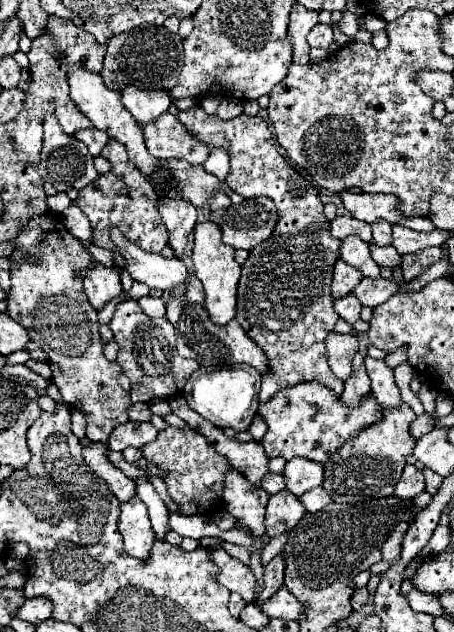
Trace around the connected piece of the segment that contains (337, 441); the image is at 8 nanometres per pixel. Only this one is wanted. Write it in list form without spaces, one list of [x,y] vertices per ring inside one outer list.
[[[299,383],[295,387],[281,389],[271,397],[271,401],[259,407],[259,415],[269,425],[267,433],[261,439],[267,457],[303,457],[315,463],[325,463],[333,451],[337,451],[351,435],[357,435],[367,423],[375,423],[377,411],[381,409],[375,403],[375,397],[369,395],[361,407],[349,409],[339,403],[337,395],[319,383]]]

